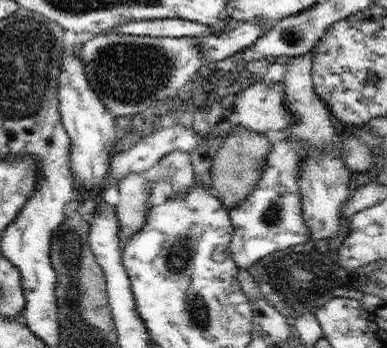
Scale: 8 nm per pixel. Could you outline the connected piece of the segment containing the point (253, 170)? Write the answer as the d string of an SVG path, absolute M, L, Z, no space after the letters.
M238 128L226 135L224 144L212 161L212 188L210 189L223 203L226 211L234 209L254 191L262 176L262 168L266 164L271 147L273 147L272 136L248 128Z

